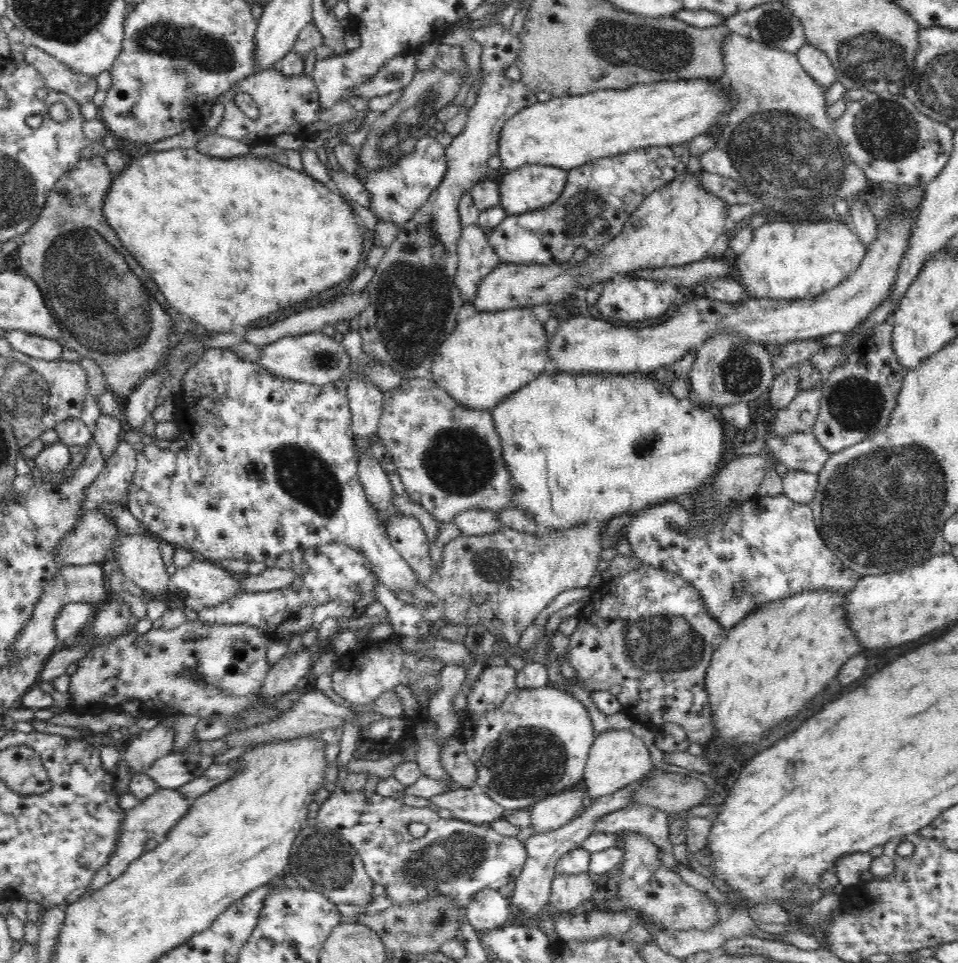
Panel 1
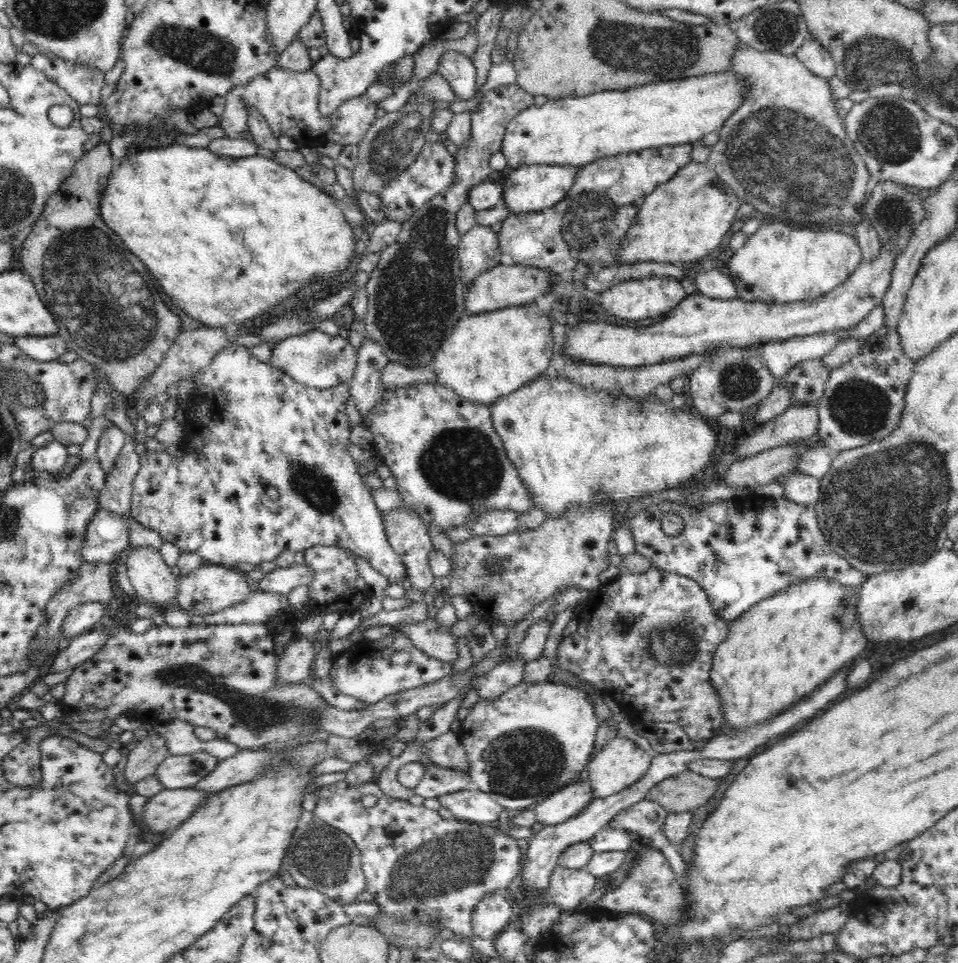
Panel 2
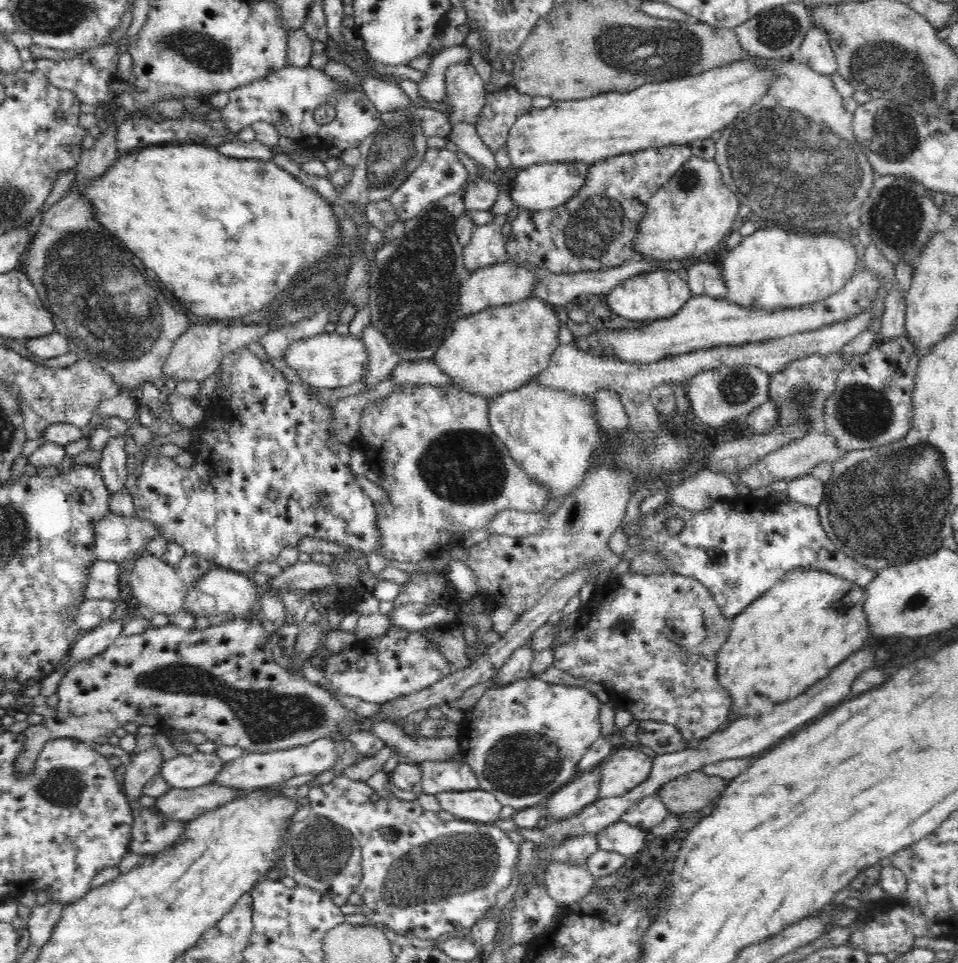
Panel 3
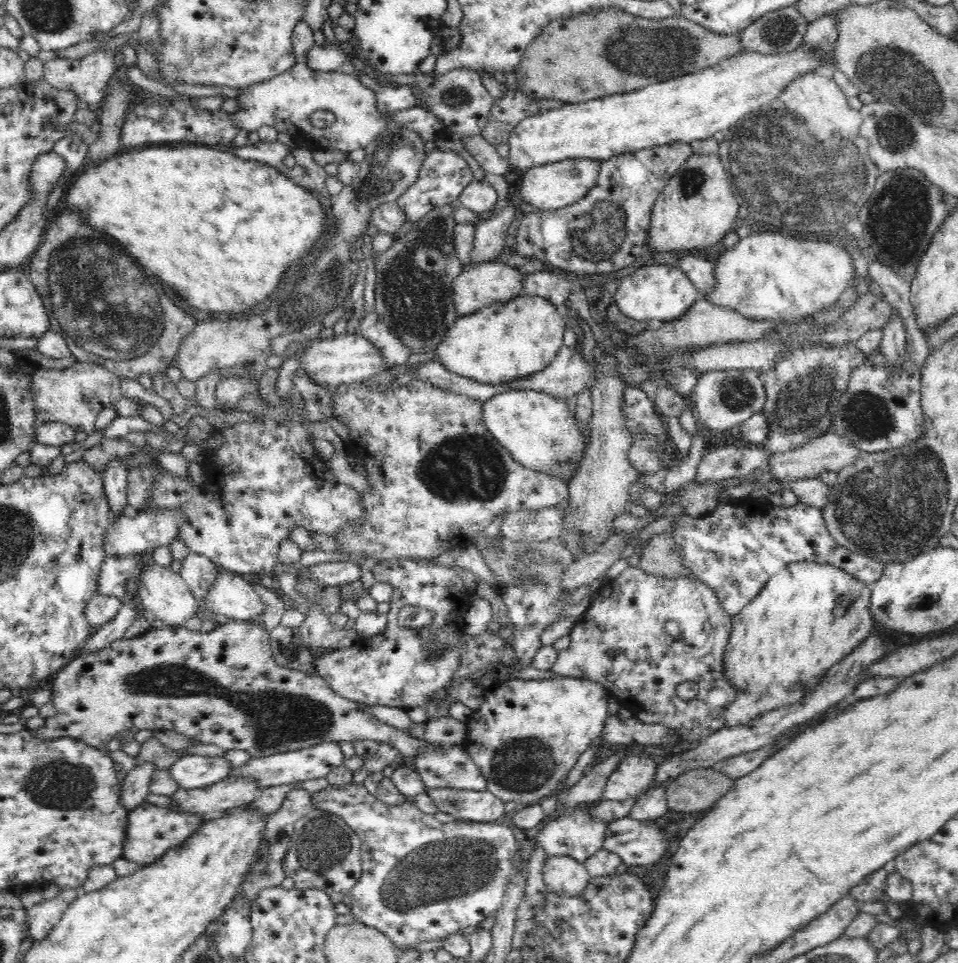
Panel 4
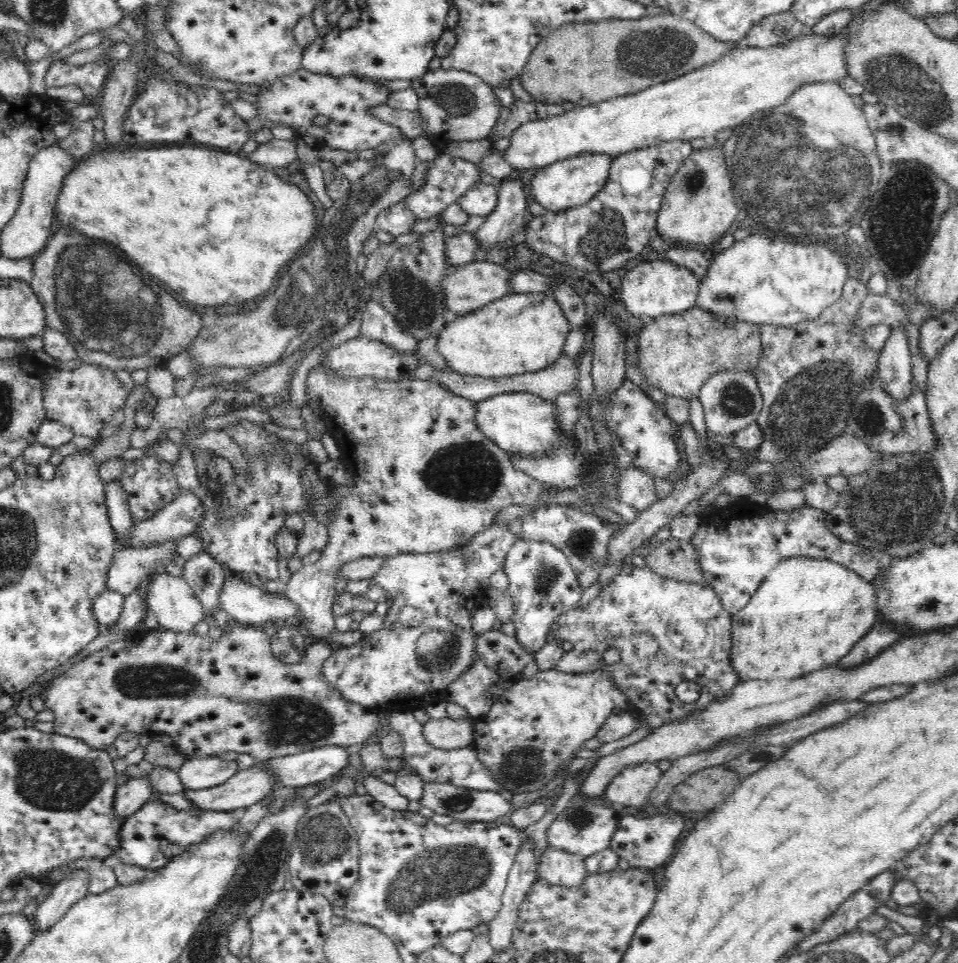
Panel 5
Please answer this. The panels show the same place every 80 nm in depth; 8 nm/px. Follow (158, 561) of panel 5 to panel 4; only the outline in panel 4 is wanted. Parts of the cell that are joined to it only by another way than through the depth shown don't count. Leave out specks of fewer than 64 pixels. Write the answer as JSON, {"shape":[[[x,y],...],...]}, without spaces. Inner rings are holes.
{"shape":[[[151,552],[132,554],[132,556],[110,556],[105,560],[99,574],[99,594],[116,596],[123,600],[126,585],[132,578],[140,576],[145,566],[151,563]]]}

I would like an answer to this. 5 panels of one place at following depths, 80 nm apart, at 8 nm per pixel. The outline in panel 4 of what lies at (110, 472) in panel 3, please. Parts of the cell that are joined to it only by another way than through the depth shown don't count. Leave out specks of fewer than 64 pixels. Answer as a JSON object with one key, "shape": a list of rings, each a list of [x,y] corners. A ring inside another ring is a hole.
{"shape":[[[120,458],[112,459],[103,470],[105,496],[110,505],[110,521],[113,523],[124,515],[127,502],[127,466]]]}

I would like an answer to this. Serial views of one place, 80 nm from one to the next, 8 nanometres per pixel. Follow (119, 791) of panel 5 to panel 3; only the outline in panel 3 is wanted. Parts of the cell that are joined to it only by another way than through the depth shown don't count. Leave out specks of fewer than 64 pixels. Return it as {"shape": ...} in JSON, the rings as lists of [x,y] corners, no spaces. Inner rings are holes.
{"shape":[[[150,749],[131,758],[124,775],[124,790],[128,801],[138,801],[143,795],[143,788],[154,775],[161,770],[162,754],[158,750]]]}

